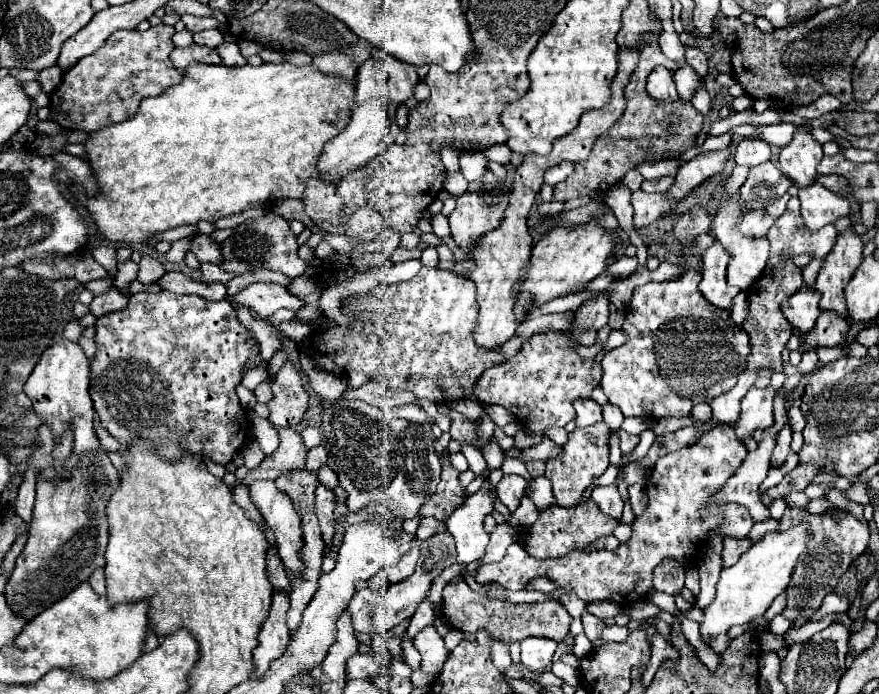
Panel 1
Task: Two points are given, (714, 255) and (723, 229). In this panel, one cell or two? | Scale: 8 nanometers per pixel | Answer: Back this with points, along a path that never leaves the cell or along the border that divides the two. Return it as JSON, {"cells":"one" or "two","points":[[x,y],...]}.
{"cells":"two","points":[[713,238],[720,241],[723,248],[730,254],[726,275],[727,284],[741,290]]}

